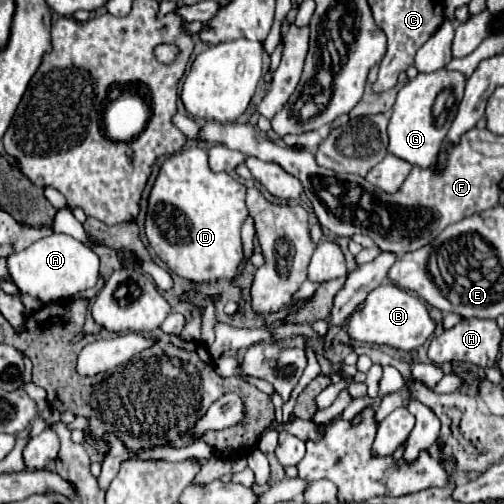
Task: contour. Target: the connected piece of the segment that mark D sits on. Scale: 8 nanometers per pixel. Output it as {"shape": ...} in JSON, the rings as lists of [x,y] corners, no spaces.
{"shape":[[[188,145],[182,151],[166,157],[160,165],[158,177],[148,195],[148,211],[144,223],[146,239],[150,241],[156,255],[180,277],[186,277],[194,283],[204,283],[204,281],[210,283],[210,281],[218,281],[220,277],[232,279],[242,261],[240,229],[248,217],[244,197],[246,197],[246,187],[242,183],[238,183],[228,173],[210,171],[208,155],[204,147]]]}

